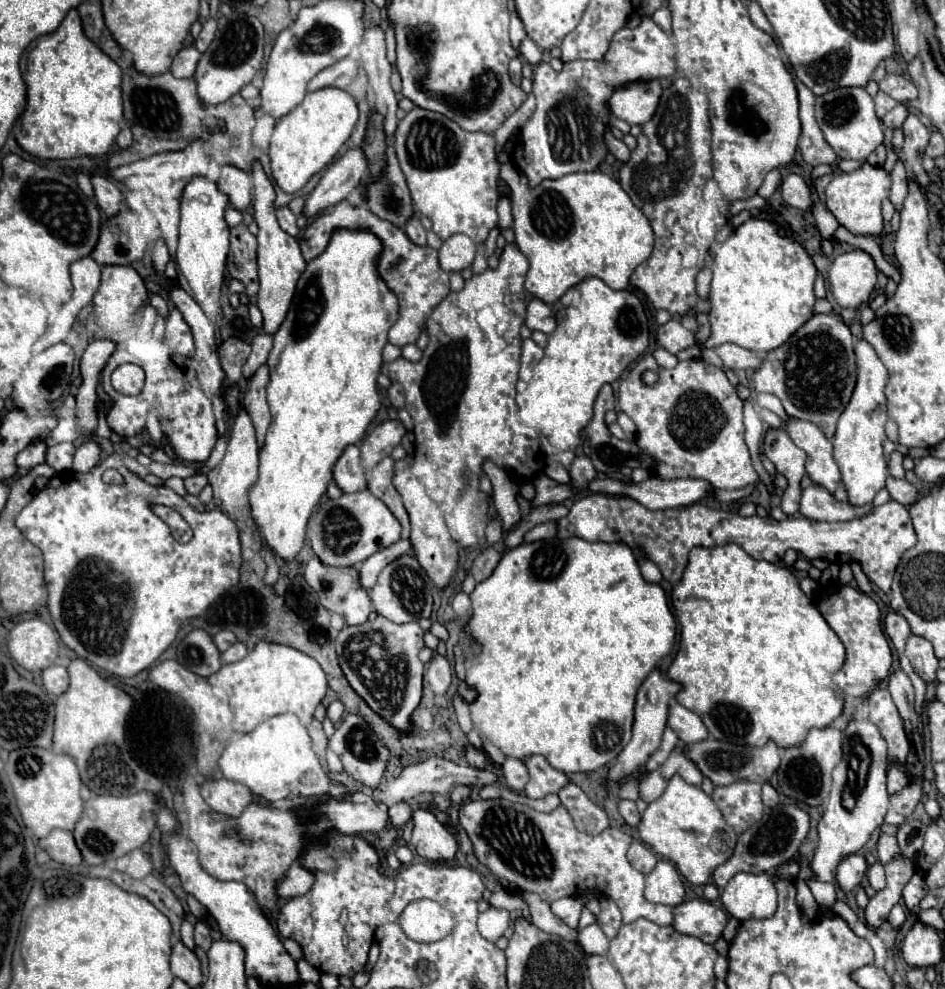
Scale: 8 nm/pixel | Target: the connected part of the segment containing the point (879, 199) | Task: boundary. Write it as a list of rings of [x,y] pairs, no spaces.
[[[863,163],[863,167],[853,173],[841,173],[833,177],[833,181],[825,191],[827,209],[835,215],[839,225],[847,227],[851,233],[877,237],[883,229],[881,203],[889,197],[889,187],[891,187],[891,177],[883,167],[873,167],[869,163]]]

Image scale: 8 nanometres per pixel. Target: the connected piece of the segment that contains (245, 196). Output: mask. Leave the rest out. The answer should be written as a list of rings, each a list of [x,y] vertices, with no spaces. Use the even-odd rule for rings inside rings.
[[[225,165],[221,167],[221,177],[217,181],[219,191],[223,191],[229,197],[229,205],[237,211],[245,211],[251,203],[251,177],[249,173]]]

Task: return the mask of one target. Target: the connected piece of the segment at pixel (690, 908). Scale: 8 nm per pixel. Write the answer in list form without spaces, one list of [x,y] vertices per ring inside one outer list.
[[[685,901],[673,909],[675,921],[673,927],[679,933],[695,935],[703,943],[713,945],[717,939],[721,939],[723,927],[727,925],[727,911],[723,907],[717,907],[709,901]]]

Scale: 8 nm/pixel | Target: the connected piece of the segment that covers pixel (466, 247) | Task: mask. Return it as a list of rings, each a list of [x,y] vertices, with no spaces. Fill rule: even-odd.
[[[457,233],[457,235],[449,237],[447,241],[443,241],[443,245],[439,249],[439,265],[447,273],[463,271],[463,269],[471,267],[475,253],[477,253],[475,243],[467,235]]]

